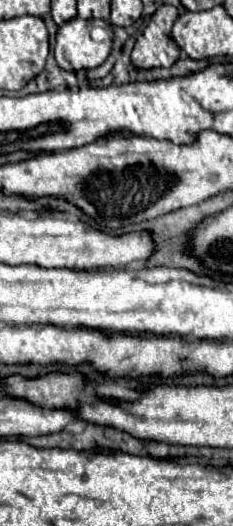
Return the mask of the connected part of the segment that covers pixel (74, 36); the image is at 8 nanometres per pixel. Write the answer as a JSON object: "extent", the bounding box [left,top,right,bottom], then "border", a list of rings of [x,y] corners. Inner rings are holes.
{"extent":[55,18,113,70],"border":[[[71,18],[69,22],[65,22],[63,26],[59,26],[57,30],[57,44],[55,44],[55,60],[57,64],[63,68],[63,70],[89,70],[89,68],[97,68],[101,66],[109,52],[111,52],[111,38],[113,38],[113,32],[111,32],[111,26],[103,20],[81,20],[81,18]],[[99,26],[99,28],[105,28],[107,32],[107,38],[105,40],[93,40],[91,38],[91,30]]]}

